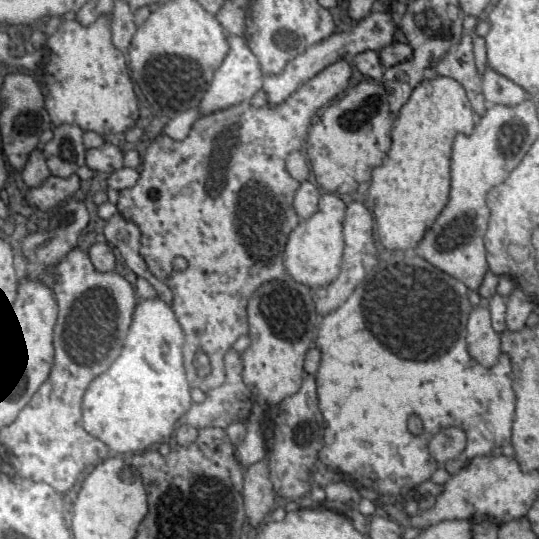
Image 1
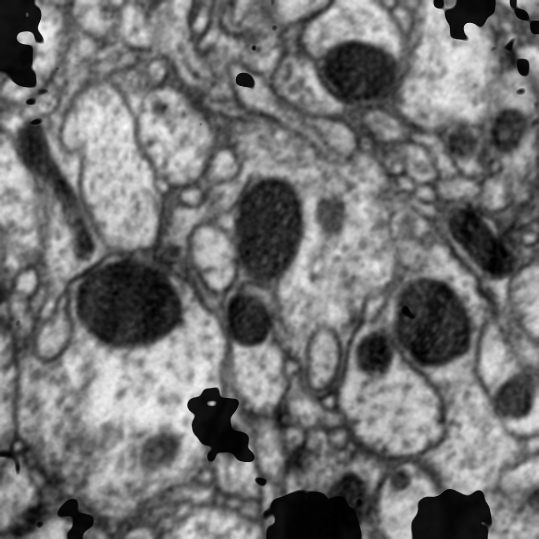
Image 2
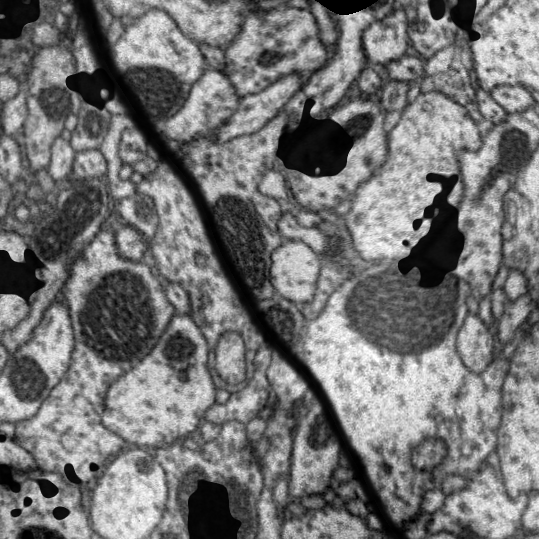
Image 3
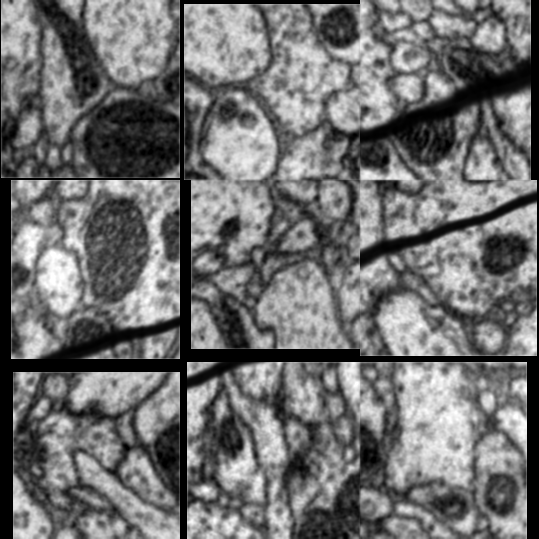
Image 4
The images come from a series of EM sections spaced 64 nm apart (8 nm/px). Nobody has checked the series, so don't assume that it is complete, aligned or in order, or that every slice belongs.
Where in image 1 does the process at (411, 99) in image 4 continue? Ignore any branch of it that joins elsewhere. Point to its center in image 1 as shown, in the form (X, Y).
(103, 258)

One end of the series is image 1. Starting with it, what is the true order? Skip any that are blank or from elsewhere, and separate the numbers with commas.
1, 3, 2, 4

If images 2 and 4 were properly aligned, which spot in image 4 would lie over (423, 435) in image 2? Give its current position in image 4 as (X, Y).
(253, 59)

